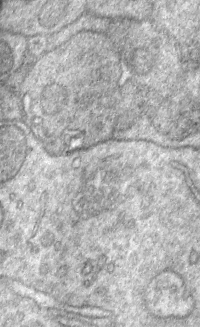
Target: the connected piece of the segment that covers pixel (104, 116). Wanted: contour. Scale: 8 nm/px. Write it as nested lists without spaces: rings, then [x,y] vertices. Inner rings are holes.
[[[81,31],[52,51],[35,60],[23,80],[18,96],[21,100],[24,120],[30,126],[42,127],[49,139],[42,142],[51,155],[59,155],[64,147],[64,136],[76,133],[83,137],[82,149],[89,148],[112,138],[116,119],[130,108],[138,91],[138,85],[127,78],[121,66],[119,54],[106,33]]]

